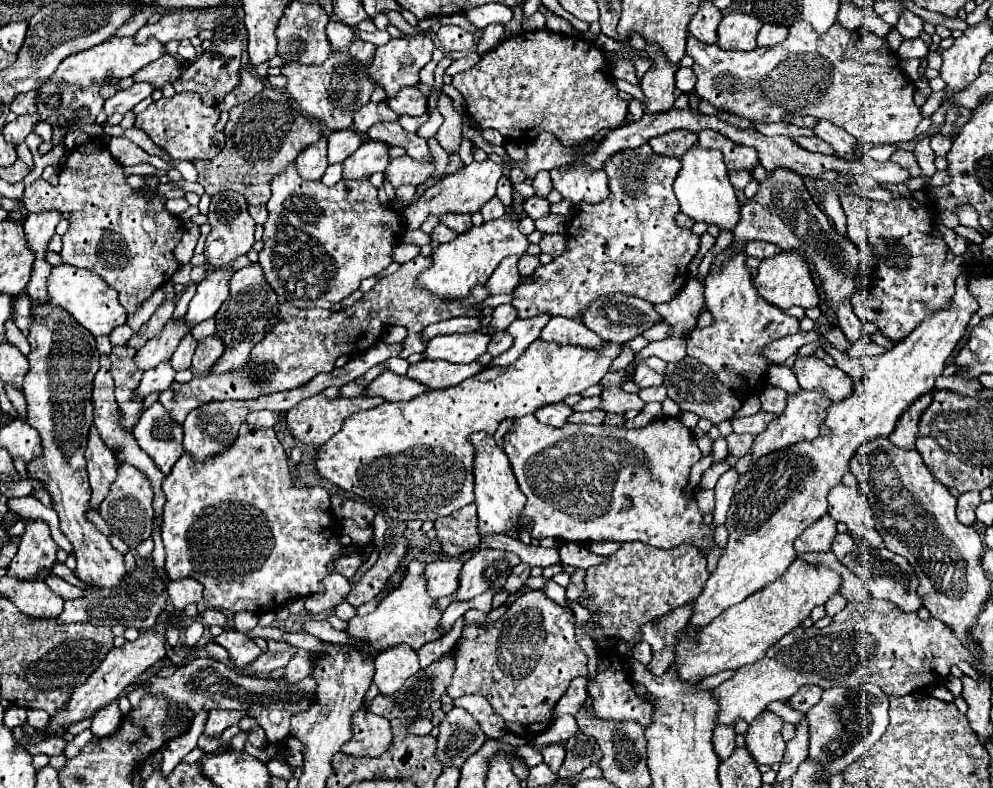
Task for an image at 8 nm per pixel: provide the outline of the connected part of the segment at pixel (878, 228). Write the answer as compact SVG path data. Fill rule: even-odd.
M883 185L885 189L893 191L897 199L893 203L879 203L879 201L861 201L859 195L841 195L841 205L847 215L847 237L851 237L859 247L863 245L863 239L873 247L877 253L877 271L875 277L871 279L873 289L861 289L853 297L853 309L861 321L873 321L879 331L889 337L891 341L901 341L913 329L921 325L921 321L941 309L947 309L951 305L951 295L955 293L955 277L963 273L965 259L955 257L951 261L945 259L947 245L943 239L937 239L931 235L935 227L935 205L929 199L925 191L909 191L905 185Z

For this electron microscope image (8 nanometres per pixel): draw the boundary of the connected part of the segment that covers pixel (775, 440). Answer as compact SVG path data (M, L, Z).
M799 391L797 395L789 395L787 397L787 407L783 411L781 417L777 417L773 423L769 423L769 427L755 437L753 441L753 451L751 451L751 457L753 457L753 463L777 449L785 449L793 443L799 443L799 441L809 441L813 437L819 435L819 423L821 419L825 417L825 409L829 407L829 399L821 393L821 391Z

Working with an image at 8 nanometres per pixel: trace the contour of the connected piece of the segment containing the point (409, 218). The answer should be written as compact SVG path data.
M485 159L481 163L473 161L461 173L445 175L439 183L429 187L413 205L409 205L403 211L405 229L409 229L409 231L419 229L429 215L435 215L435 217L441 217L445 213L471 213L473 215L475 211L479 211L495 195L495 187L497 187L497 197L501 199L501 203L505 207L509 207L513 201L511 181L507 177L501 177L501 181L499 181L499 177L501 177L501 165L493 163L491 159Z

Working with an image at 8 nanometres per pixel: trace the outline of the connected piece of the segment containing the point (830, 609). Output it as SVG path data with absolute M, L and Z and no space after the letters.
M837 593L835 597L829 597L829 601L825 603L825 609L827 609L827 615L831 615L831 617L833 617L835 613L839 613L839 611L841 611L841 609L845 607L845 603L847 603L847 601L845 601L845 599L843 599L843 597L839 595L839 593Z

